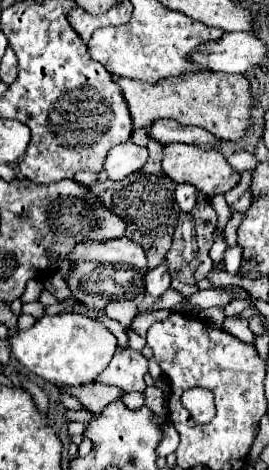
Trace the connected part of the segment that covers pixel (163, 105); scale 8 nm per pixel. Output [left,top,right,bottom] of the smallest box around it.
[113,72,253,140]

